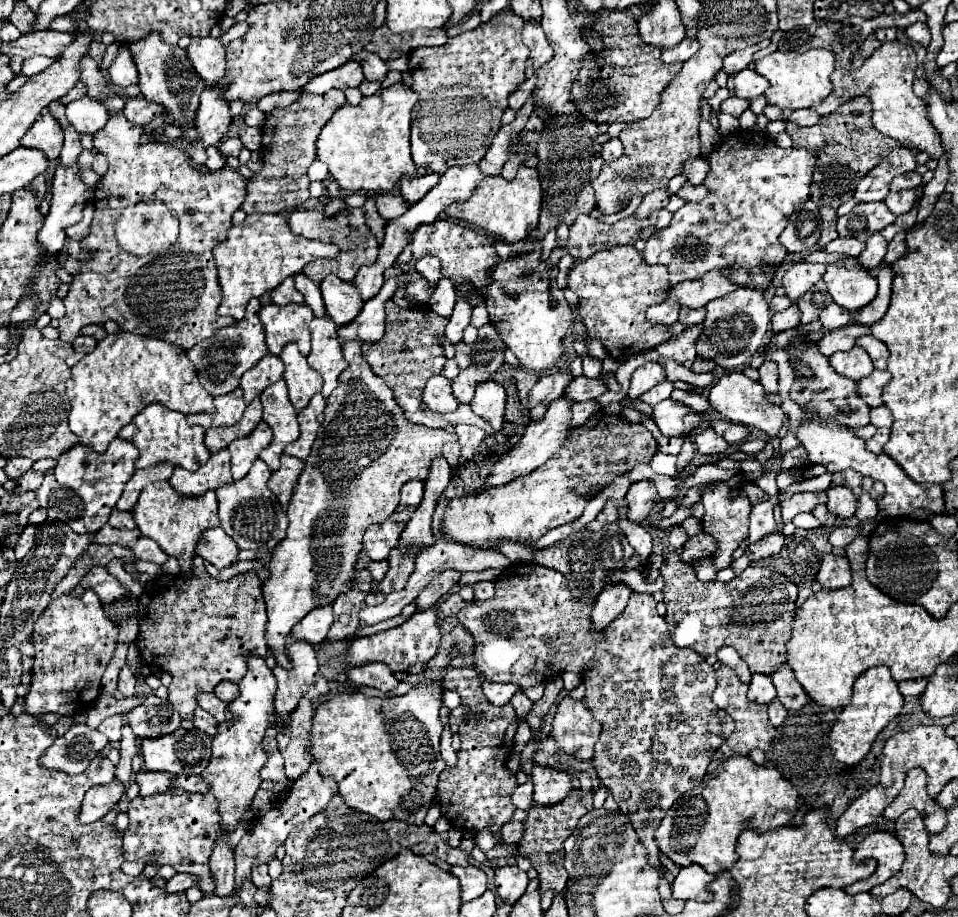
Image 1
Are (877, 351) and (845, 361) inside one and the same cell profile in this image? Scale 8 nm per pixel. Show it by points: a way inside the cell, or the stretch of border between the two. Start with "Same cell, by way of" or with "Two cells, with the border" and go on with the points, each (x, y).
Two cells, with the border (855, 345), (866, 350), (868, 356), (870, 356), (870, 358), (872, 359), (872, 364), (874, 365), (875, 369)

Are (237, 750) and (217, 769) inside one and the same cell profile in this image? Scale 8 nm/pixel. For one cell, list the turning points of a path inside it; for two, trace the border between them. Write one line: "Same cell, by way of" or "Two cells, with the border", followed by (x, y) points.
Same cell, by way of (234, 764)

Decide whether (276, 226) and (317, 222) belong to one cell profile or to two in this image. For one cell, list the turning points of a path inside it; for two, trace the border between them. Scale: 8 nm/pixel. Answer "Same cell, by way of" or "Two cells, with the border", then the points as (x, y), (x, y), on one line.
Two cells, with the border (287, 216), (291, 231), (294, 234), (303, 236), (308, 240), (312, 239), (325, 243), (337, 244), (339, 248), (339, 256), (336, 256), (334, 258)

